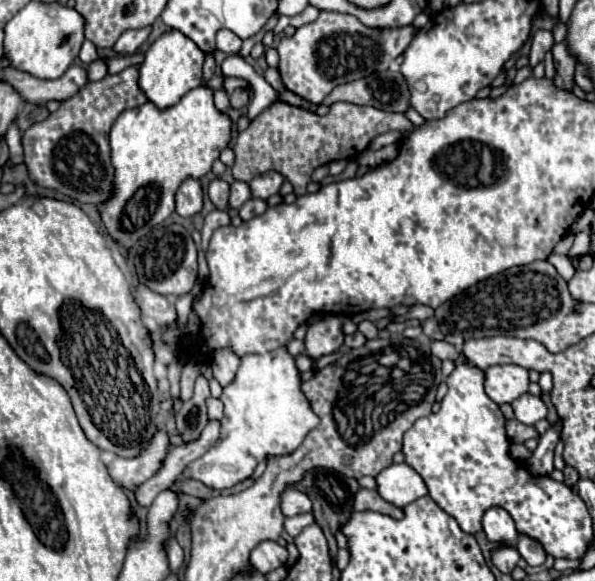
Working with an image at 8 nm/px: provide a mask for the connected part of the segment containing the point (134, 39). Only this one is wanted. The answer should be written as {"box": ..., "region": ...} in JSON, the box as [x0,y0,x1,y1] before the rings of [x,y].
{"box":[115,27,151,55],"region":[[[143,27],[143,29],[137,29],[137,31],[125,31],[119,37],[119,41],[115,43],[115,51],[121,53],[121,55],[135,53],[147,41],[149,33],[151,33],[151,27]]]}

